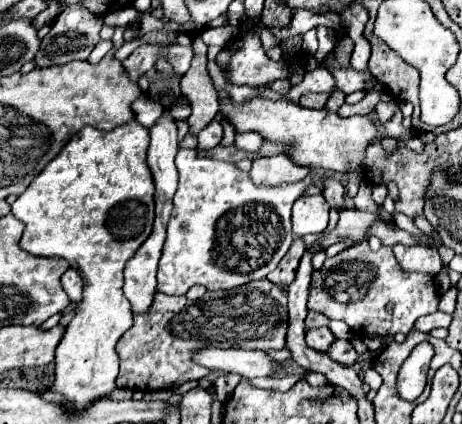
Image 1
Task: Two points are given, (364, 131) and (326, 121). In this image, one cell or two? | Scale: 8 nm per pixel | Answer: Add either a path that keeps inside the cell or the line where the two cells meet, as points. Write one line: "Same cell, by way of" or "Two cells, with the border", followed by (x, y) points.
Same cell, by way of (344, 136)

